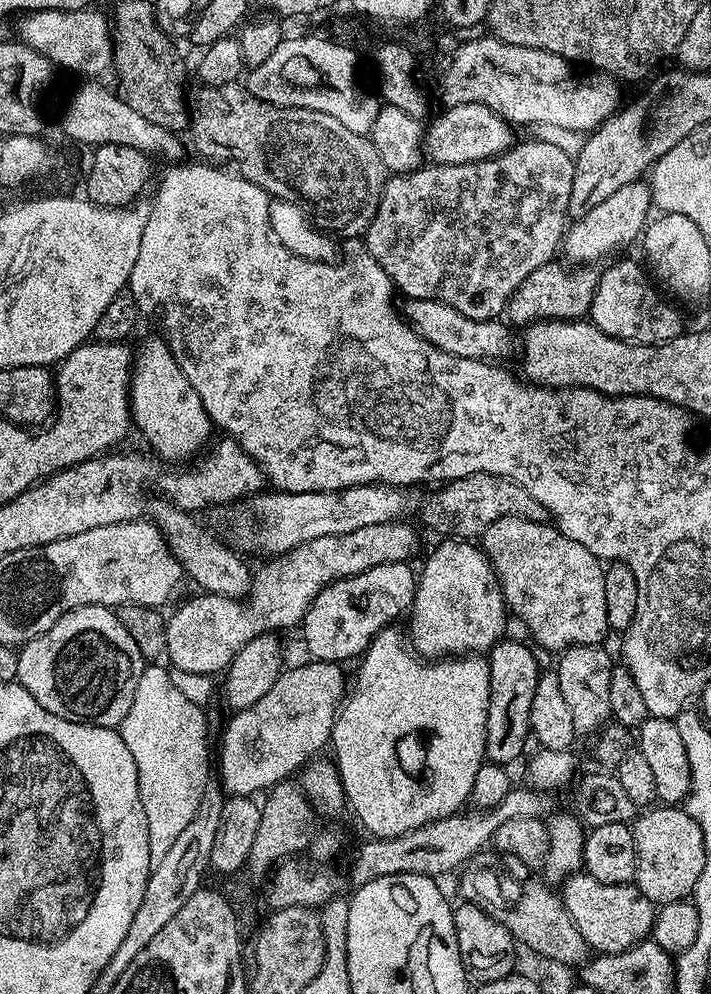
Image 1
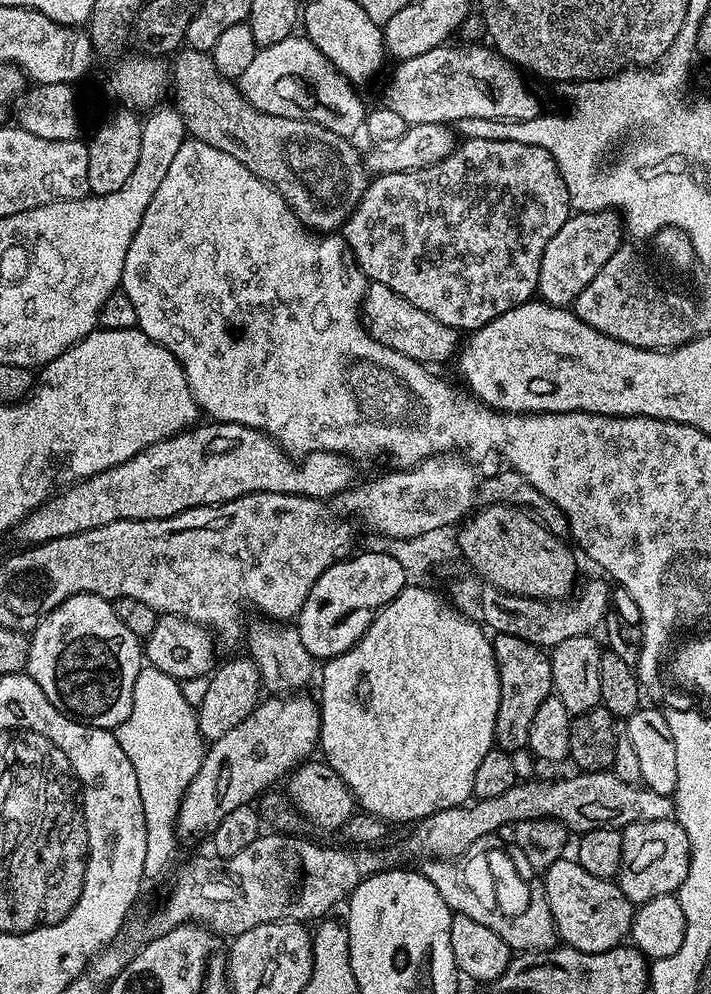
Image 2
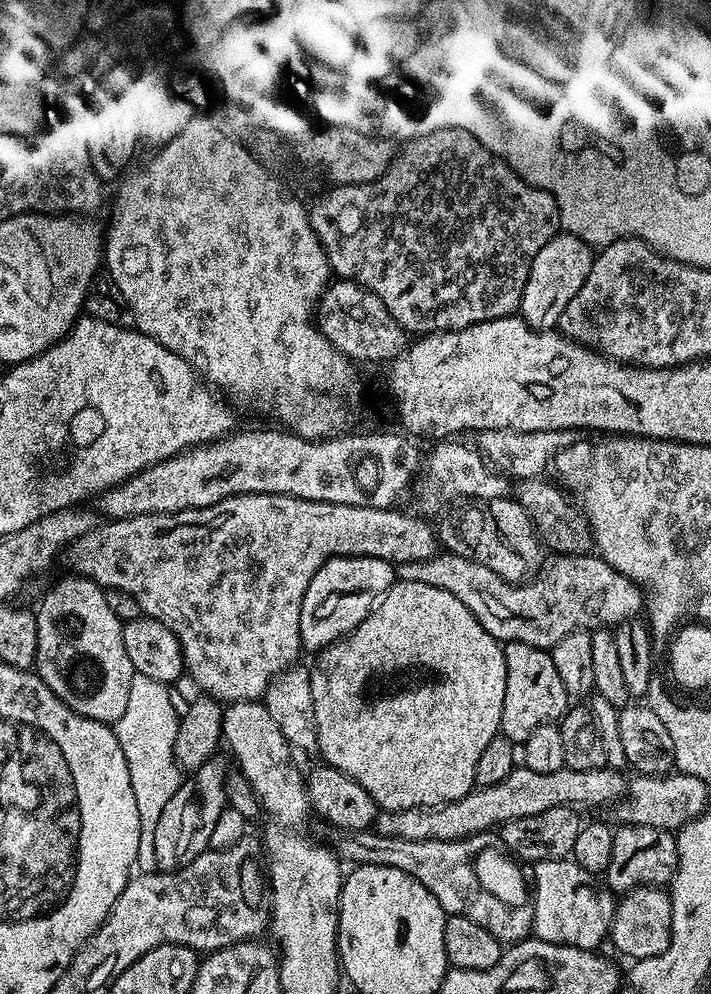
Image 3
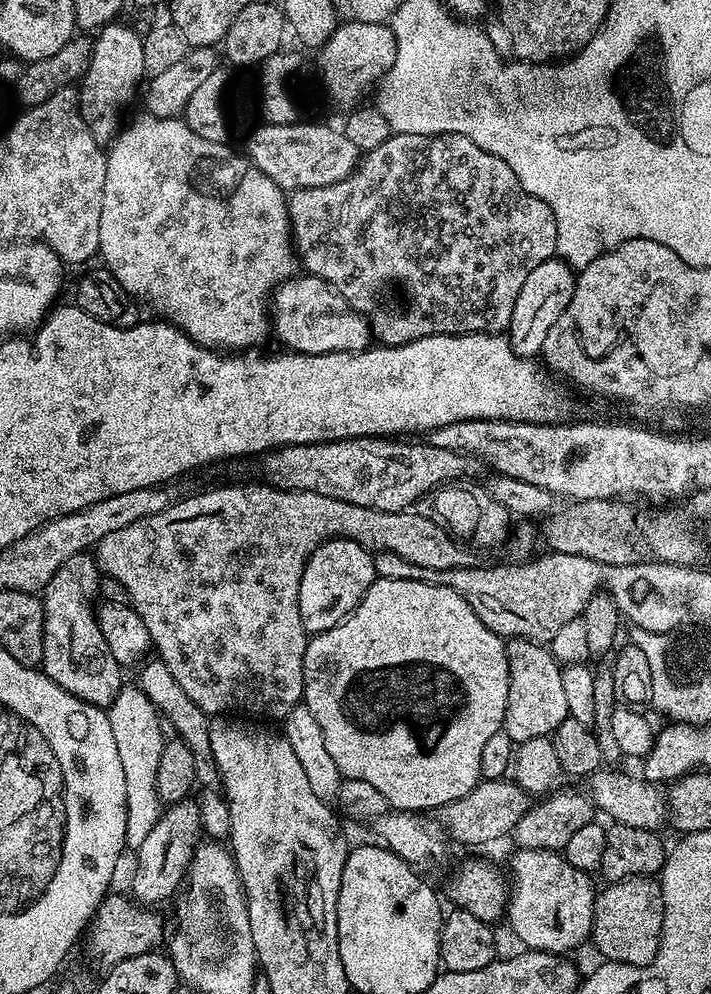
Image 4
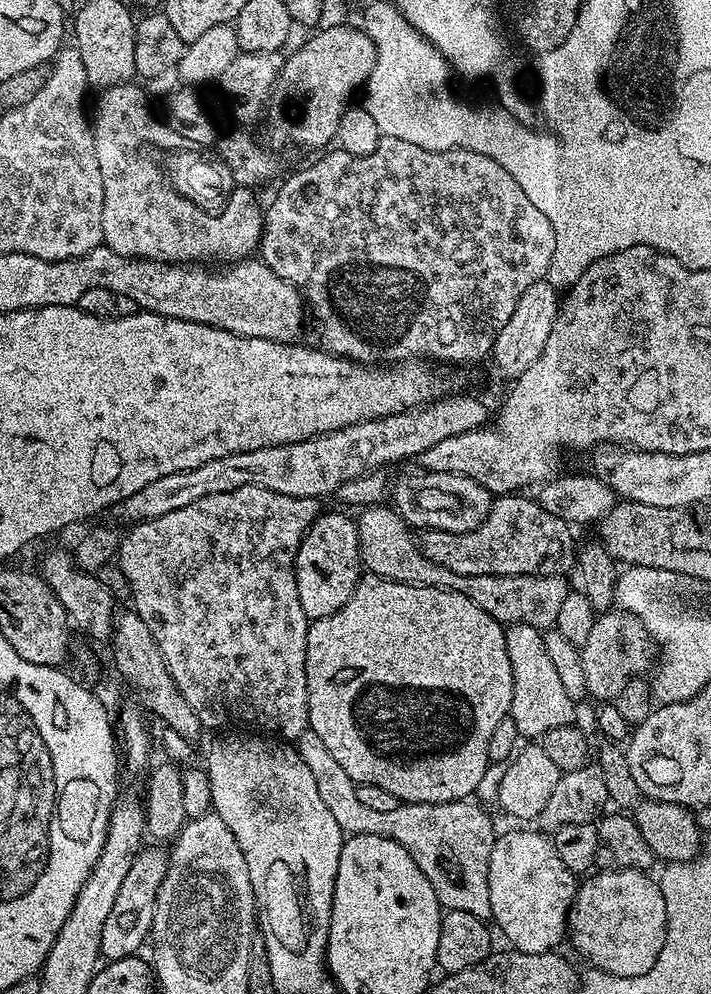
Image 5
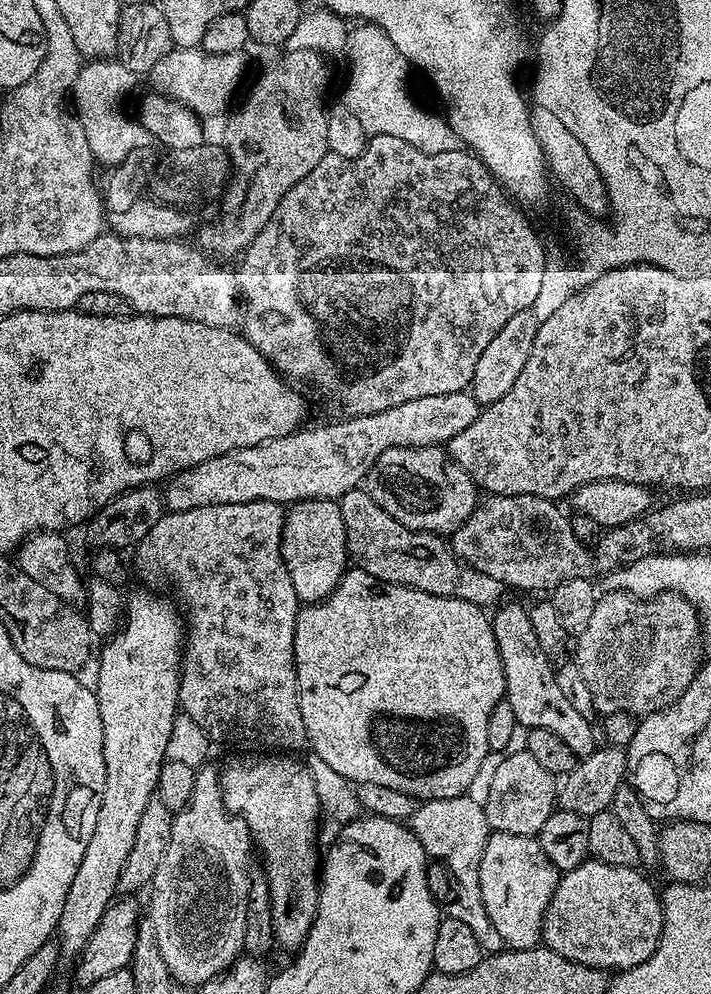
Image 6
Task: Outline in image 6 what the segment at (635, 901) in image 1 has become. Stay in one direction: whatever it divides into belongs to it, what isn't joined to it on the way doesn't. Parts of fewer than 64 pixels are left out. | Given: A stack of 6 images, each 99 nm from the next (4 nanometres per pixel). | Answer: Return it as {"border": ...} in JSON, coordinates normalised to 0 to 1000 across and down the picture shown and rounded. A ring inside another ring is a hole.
{"border":[[[692,837],[688,840],[684,855],[678,855],[678,867],[672,875],[672,887],[678,891],[678,911],[684,911],[684,920],[689,928],[700,936],[716,955],[743,955],[761,949],[759,937],[765,921],[774,911],[789,880],[779,867],[768,863],[768,855],[762,855],[755,842],[710,837]]]}

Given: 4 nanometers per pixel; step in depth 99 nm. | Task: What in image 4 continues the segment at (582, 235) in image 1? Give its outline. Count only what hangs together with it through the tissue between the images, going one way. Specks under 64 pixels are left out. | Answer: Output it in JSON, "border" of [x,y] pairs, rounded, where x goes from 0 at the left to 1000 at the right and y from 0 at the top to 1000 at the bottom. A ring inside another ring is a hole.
{"border":[[[786,260],[762,264],[751,272],[745,272],[744,279],[730,293],[729,304],[723,304],[723,316],[717,316],[717,324],[712,331],[720,351],[729,357],[754,360],[764,355],[768,336],[774,336],[774,328],[785,324],[785,316],[796,312],[802,300],[806,299],[809,279],[809,273]]]}

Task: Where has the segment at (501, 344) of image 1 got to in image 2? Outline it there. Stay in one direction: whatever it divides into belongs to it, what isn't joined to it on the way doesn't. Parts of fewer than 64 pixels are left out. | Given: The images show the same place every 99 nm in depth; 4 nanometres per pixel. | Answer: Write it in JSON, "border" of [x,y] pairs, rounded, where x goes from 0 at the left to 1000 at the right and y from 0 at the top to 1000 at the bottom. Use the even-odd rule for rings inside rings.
{"border":[[[519,285],[509,307],[509,321],[512,329],[527,342],[598,368],[615,368],[633,358],[640,359],[650,346],[650,338],[643,331],[616,324],[616,320],[605,320],[599,312],[588,312],[582,304],[571,304],[571,300],[565,300],[565,296],[554,296],[549,288]]]}

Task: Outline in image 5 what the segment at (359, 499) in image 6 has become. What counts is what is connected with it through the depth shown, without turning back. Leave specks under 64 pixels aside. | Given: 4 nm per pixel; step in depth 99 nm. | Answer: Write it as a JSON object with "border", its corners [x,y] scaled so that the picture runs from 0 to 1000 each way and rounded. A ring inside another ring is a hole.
{"border":[[[550,509],[511,512],[499,524],[506,565],[522,578],[589,592],[632,592],[636,596],[648,596],[661,602],[661,606],[672,606],[672,610],[678,610],[678,614],[684,614],[684,618],[702,628],[738,628],[761,634],[775,633],[785,622],[785,614],[790,614],[790,606],[796,606],[799,601],[802,589],[793,585],[797,582],[792,578],[657,579],[639,577],[639,573],[627,573],[627,569],[616,569],[616,565],[605,565],[605,561],[591,555],[581,532]]]}

